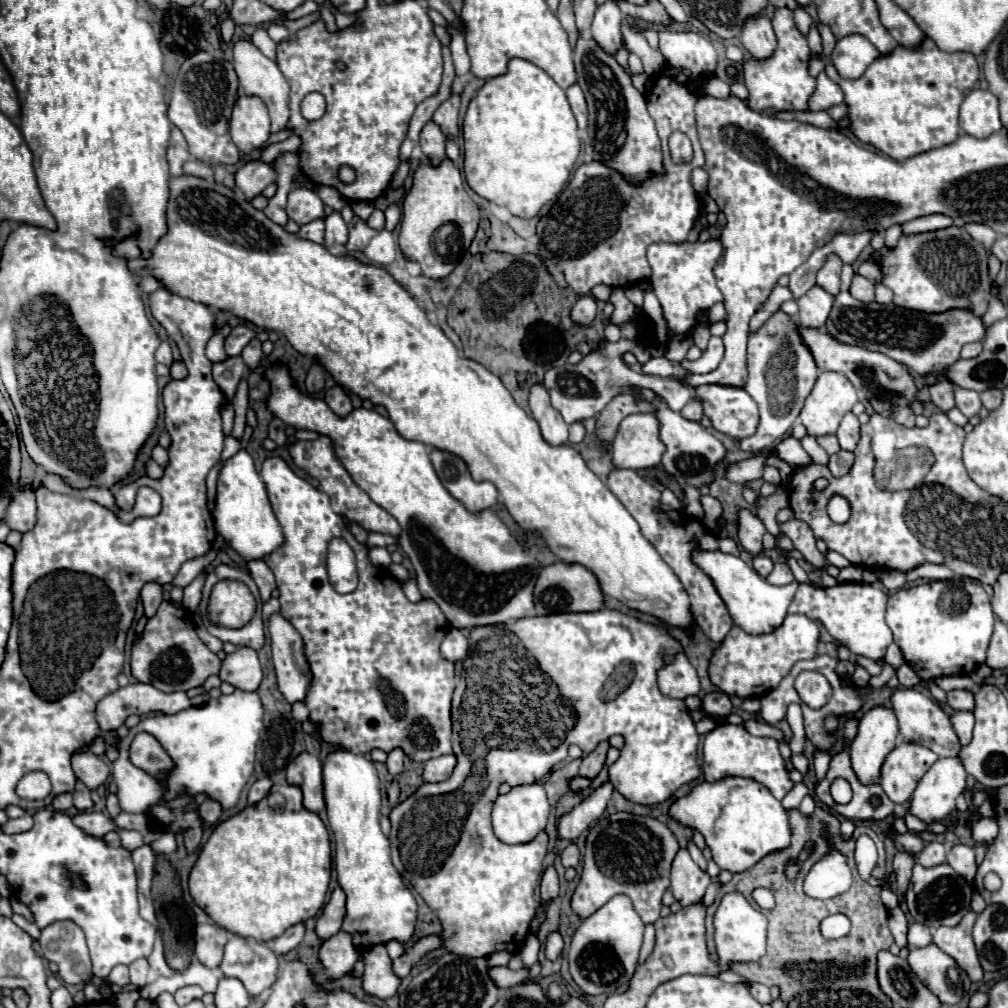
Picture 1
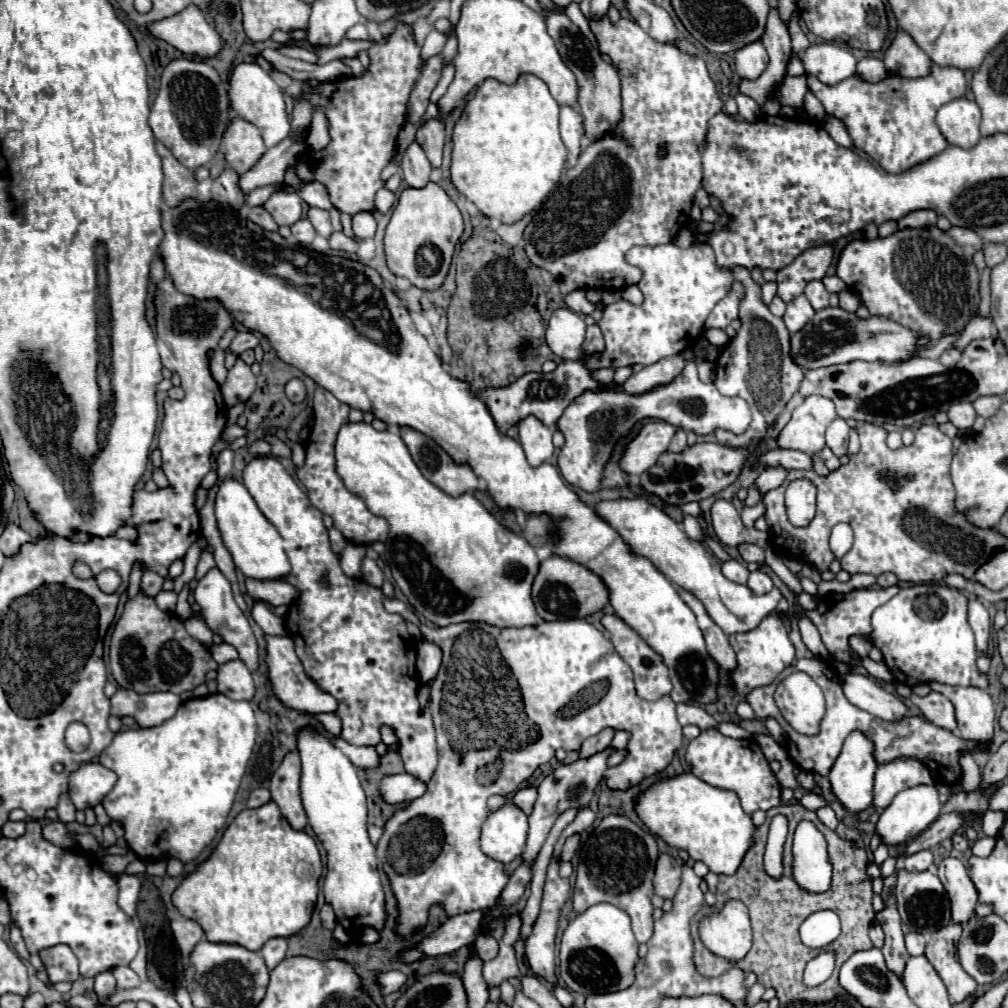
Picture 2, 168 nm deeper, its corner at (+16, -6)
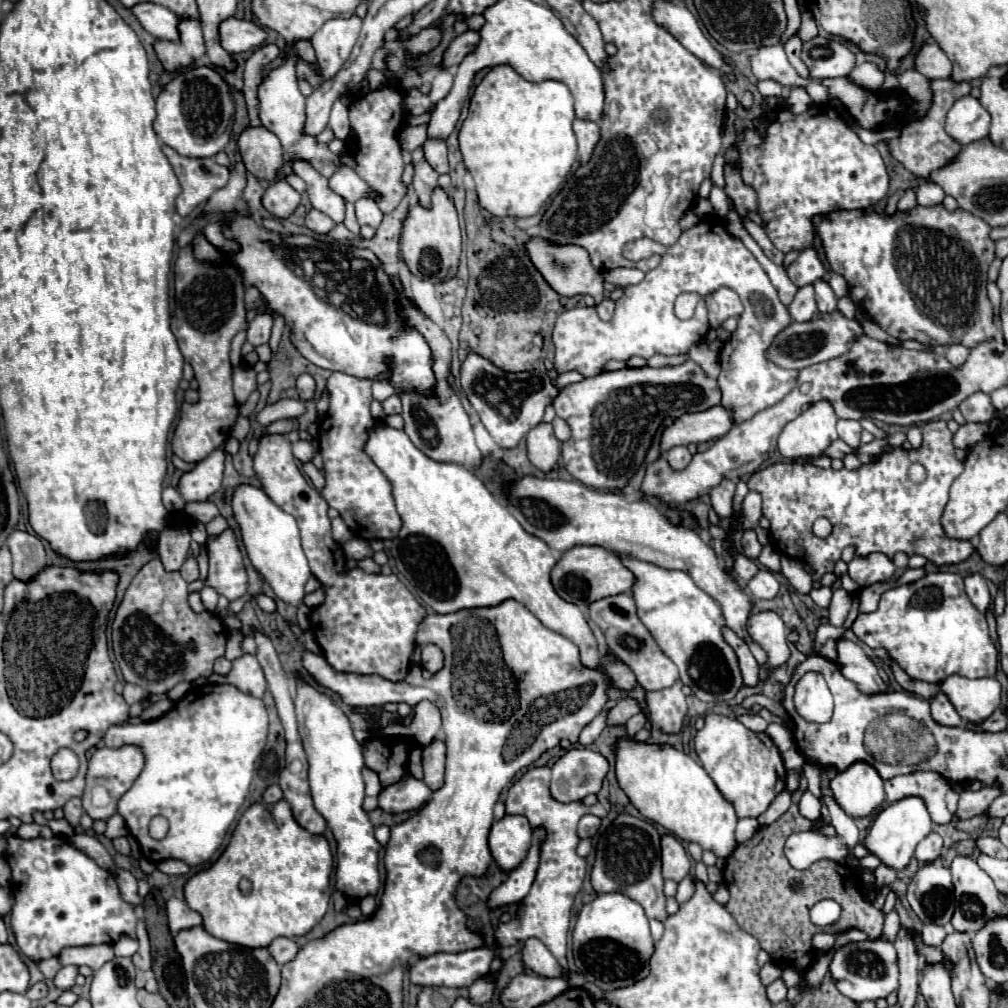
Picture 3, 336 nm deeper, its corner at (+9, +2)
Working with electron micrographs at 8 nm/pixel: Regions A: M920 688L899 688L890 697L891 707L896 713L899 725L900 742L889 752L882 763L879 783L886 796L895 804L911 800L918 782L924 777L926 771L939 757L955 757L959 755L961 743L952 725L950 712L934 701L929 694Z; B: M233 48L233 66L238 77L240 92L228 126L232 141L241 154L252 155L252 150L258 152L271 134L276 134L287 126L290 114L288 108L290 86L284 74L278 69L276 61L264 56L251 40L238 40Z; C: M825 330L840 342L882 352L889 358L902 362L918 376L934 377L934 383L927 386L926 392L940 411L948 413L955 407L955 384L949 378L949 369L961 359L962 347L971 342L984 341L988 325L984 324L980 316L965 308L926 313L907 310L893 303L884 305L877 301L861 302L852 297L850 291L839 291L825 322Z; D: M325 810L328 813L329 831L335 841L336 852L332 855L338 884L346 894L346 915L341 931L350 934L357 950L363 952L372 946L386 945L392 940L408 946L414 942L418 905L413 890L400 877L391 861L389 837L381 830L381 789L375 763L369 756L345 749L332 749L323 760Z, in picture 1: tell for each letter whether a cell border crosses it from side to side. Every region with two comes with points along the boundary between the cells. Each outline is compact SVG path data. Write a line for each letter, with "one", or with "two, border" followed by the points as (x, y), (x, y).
A: two, border (902, 741), (924, 745), (938, 757)
B: two, border (240, 92), (255, 95), (261, 100), (268, 111), (271, 133)
C: one
D: one

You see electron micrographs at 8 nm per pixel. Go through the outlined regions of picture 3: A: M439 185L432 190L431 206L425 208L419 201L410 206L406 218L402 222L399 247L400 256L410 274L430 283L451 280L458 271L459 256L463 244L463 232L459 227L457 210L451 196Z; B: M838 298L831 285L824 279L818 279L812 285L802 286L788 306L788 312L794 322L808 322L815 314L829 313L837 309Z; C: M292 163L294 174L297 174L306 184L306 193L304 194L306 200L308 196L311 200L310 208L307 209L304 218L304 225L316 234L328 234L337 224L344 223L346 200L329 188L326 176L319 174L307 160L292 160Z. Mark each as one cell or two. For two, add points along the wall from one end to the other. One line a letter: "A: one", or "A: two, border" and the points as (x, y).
A: one
B: two, border (812, 285), (815, 299), (818, 312)
C: two, border (310, 208), (318, 209), (324, 213), (335, 225)

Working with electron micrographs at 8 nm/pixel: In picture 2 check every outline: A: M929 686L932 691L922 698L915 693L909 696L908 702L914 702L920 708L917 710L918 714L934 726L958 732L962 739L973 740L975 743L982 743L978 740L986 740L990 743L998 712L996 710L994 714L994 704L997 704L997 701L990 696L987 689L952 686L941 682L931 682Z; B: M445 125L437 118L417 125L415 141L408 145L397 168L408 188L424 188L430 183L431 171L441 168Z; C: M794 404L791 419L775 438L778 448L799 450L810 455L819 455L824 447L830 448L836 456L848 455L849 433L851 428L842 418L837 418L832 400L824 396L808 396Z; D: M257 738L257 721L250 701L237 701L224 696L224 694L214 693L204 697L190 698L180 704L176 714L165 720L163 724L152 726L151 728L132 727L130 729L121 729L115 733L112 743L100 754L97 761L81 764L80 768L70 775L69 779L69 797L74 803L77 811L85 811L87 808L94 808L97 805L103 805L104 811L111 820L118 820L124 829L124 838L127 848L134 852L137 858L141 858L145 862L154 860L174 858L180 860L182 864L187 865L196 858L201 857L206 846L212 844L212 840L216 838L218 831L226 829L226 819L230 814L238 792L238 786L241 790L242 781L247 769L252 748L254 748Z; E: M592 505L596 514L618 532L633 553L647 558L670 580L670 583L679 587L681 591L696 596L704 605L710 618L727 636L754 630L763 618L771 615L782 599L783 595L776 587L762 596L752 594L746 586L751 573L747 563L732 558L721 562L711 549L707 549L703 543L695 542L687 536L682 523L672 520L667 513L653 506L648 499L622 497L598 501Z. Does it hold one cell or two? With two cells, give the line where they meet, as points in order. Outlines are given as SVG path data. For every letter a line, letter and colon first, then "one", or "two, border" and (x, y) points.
A: two, border (932, 691), (938, 691), (951, 701), (957, 731)
B: two, border (414, 141), (425, 153), (429, 164), (433, 168)
C: two, border (836, 416), (824, 432), (824, 440), (827, 446)
D: two, border (97, 761), (109, 767), (117, 776), (111, 790), (100, 802), (101, 804)
E: two, border (721, 562), (721, 571), (729, 579), (745, 585)

